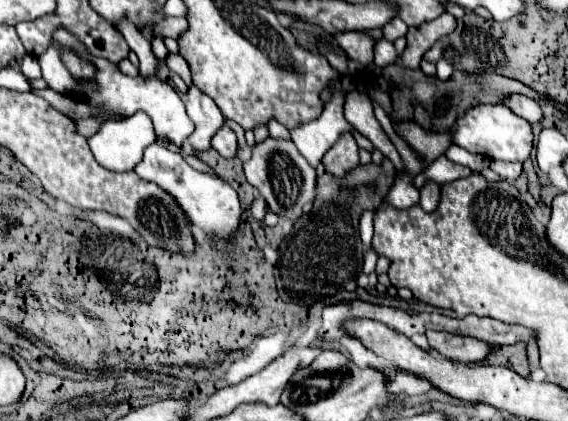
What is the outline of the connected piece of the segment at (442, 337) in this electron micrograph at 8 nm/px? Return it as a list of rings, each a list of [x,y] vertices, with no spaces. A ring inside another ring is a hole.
[[[427,332],[427,340],[433,350],[441,352],[447,358],[455,358],[463,364],[481,362],[481,360],[485,360],[487,354],[493,352],[491,344],[473,340],[469,336],[449,334],[449,332]]]

